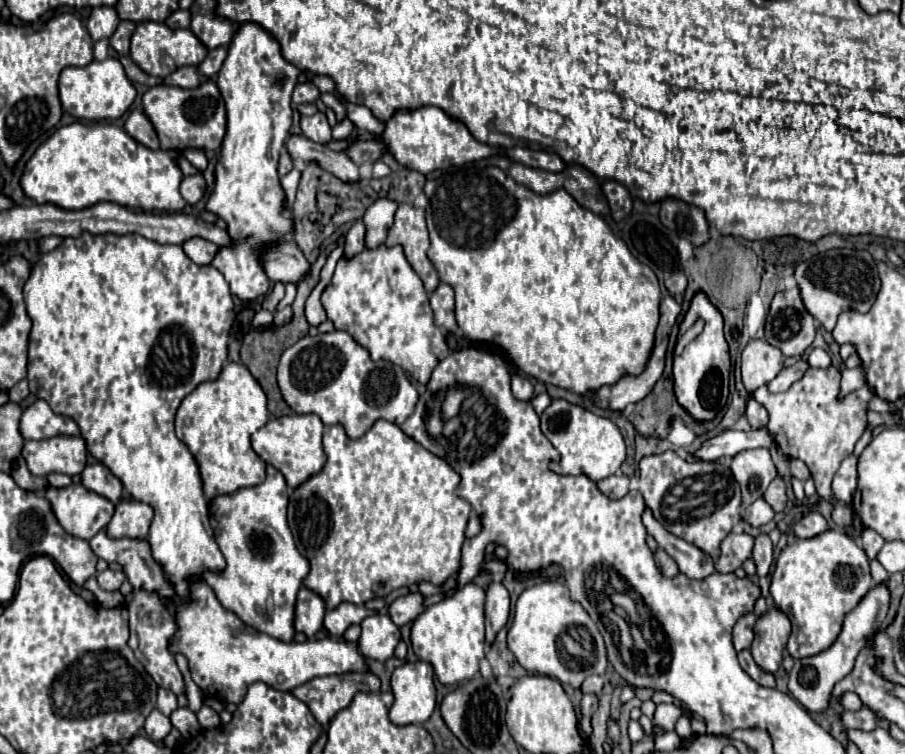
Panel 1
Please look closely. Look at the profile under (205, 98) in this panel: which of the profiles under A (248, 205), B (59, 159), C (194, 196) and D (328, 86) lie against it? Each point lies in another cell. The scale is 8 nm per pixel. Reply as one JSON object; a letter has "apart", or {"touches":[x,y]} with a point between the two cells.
{"A":{"touches":[226,113]},"B":{"touches":[171,148]},"C":"apart","D":"apart"}

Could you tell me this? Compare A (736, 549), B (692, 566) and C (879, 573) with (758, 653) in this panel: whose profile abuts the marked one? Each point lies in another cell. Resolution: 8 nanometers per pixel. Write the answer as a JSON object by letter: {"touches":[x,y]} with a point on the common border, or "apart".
{"A":"apart","B":"apart","C":"apart"}

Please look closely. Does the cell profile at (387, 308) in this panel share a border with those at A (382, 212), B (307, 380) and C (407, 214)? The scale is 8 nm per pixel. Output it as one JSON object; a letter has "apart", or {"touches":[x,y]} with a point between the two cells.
{"A":{"touches":[374,247]},"B":{"touches":[378,359]},"C":{"touches":[409,263]}}

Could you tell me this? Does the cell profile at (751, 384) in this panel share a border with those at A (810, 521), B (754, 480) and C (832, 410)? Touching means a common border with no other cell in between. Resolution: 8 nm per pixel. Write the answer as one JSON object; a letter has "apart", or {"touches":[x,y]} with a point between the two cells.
{"A":"apart","B":"apart","C":{"touches":[759,386]}}

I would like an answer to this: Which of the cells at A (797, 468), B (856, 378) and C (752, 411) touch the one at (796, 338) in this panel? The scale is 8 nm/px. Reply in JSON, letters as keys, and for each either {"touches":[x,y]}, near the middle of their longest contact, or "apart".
{"A":"apart","B":"apart","C":"apart"}

